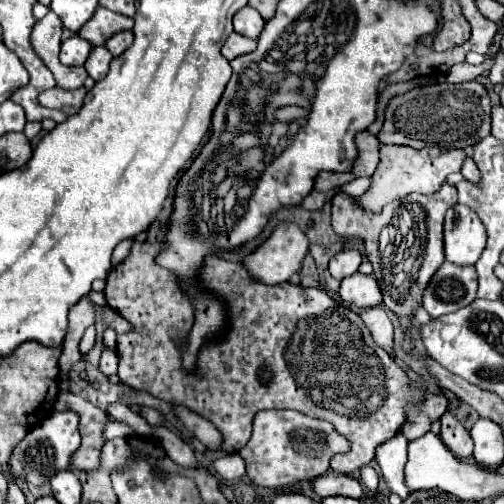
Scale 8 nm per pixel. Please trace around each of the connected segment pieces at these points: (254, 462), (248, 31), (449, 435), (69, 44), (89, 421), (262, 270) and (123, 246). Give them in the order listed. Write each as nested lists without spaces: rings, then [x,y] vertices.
[[[265,410],[255,416],[253,436],[239,450],[239,456],[245,460],[247,476],[253,484],[265,488],[285,488],[327,474],[331,458],[347,450],[349,440],[329,422],[309,418],[295,410]]]
[[[243,6],[243,10],[237,10],[233,16],[233,28],[237,34],[245,34],[247,38],[255,40],[263,28],[263,18],[251,6]]]
[[[445,412],[441,416],[441,440],[453,454],[461,458],[473,454],[473,440],[469,438],[469,430],[465,430],[463,424],[451,412]]]
[[[75,34],[67,40],[63,40],[63,44],[61,44],[61,62],[65,66],[83,66],[89,52],[91,52],[91,48],[93,46],[89,42],[85,42],[83,38],[79,38]]]
[[[71,392],[65,394],[65,408],[67,410],[77,410],[81,416],[79,430],[81,430],[81,446],[77,448],[77,454],[71,458],[71,470],[93,470],[99,464],[99,454],[101,446],[105,444],[103,440],[103,426],[107,422],[107,414],[93,406],[91,402],[83,400],[81,396],[75,396]]]
[[[287,222],[281,224],[263,246],[245,258],[245,268],[253,278],[265,284],[281,284],[301,270],[307,250],[307,236],[297,224]]]
[[[127,238],[121,241],[114,249],[112,253],[111,262],[113,266],[121,263],[128,255],[131,249],[131,246],[134,242],[134,238]]]

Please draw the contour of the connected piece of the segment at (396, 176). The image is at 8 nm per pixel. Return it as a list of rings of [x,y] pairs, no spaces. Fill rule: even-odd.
[[[381,144],[381,166],[377,168],[377,172],[373,174],[373,184],[371,188],[355,198],[363,208],[379,212],[381,206],[385,206],[387,202],[391,202],[393,198],[411,194],[411,192],[419,192],[419,194],[433,194],[437,192],[445,178],[451,172],[459,172],[463,162],[465,162],[467,154],[463,150],[443,150],[443,148],[409,148],[409,146],[383,146]]]

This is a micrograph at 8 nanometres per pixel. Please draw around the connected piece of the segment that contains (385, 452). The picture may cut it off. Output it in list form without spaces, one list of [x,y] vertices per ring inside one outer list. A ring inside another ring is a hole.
[[[397,434],[391,440],[383,442],[375,454],[375,462],[381,468],[387,486],[401,500],[405,500],[409,496],[409,488],[405,486],[405,478],[403,478],[405,476],[403,468],[407,462],[407,444],[409,444],[407,438],[403,434]]]

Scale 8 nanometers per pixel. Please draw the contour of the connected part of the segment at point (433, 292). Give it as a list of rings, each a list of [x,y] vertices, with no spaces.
[[[445,262],[431,278],[423,294],[423,308],[433,316],[451,314],[475,300],[477,272],[475,266],[457,266]]]

